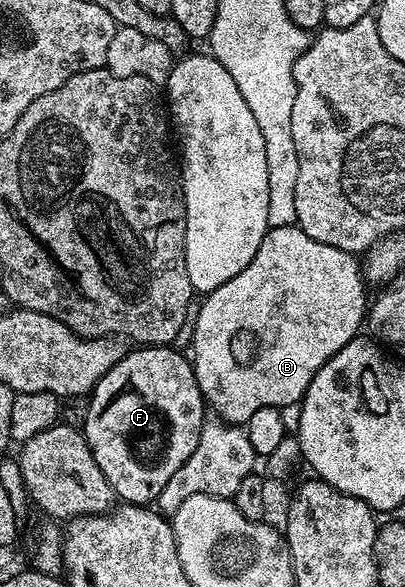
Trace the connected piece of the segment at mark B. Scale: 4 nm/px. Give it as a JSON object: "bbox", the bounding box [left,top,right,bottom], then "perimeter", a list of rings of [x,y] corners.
{"bbox":[191,224,367,426],"perimeter":[[[297,224],[288,225],[287,227],[275,227],[274,229],[269,228],[265,233],[259,251],[255,251],[255,259],[251,259],[248,267],[243,271],[239,271],[239,275],[235,275],[235,279],[227,279],[227,283],[223,283],[223,287],[208,293],[202,300],[205,302],[202,305],[200,302],[196,306],[195,316],[191,321],[193,327],[191,364],[195,371],[195,379],[199,383],[201,393],[205,396],[208,408],[212,412],[214,409],[217,412],[214,414],[220,420],[228,421],[230,425],[244,426],[245,422],[251,419],[251,415],[255,415],[255,411],[259,411],[259,407],[271,407],[272,405],[278,407],[286,407],[285,405],[296,406],[304,397],[311,379],[315,379],[319,367],[323,367],[323,363],[327,363],[327,359],[331,359],[343,347],[347,347],[347,343],[351,343],[354,337],[362,332],[367,321],[365,289],[367,290],[367,282],[363,272],[363,265],[354,254],[343,251],[339,247],[331,247],[327,243],[319,243],[315,239],[311,239],[311,235],[303,232]]]}

